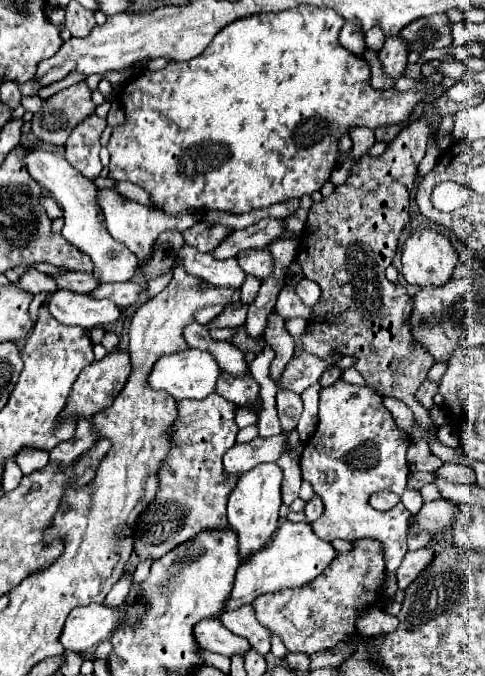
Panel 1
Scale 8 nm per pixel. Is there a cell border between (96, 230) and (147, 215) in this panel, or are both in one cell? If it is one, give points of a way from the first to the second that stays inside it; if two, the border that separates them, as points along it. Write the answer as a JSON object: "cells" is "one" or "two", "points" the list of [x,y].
{"cells":"two","points":[[98,189],[99,206],[101,207],[107,230],[115,240],[123,243],[135,254],[138,260],[138,270]]}

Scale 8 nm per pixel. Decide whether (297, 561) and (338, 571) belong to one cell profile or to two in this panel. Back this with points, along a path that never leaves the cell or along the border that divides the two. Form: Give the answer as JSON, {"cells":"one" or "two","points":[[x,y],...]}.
{"cells":"two","points":[[252,604],[255,598],[263,594],[306,586],[315,580],[317,576],[320,576],[331,565],[331,562],[333,562],[338,554]]}

